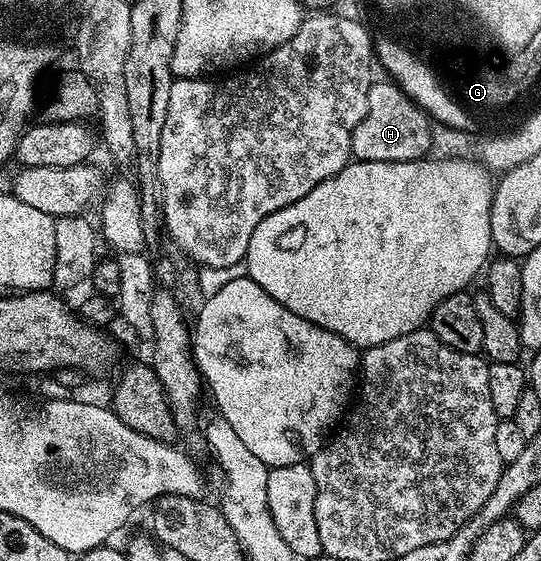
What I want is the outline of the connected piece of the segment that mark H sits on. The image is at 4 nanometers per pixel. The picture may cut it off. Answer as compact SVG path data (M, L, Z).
M385 81L370 83L368 112L364 112L364 120L360 120L352 132L351 155L360 162L416 162L425 159L431 153L431 117L397 83Z

